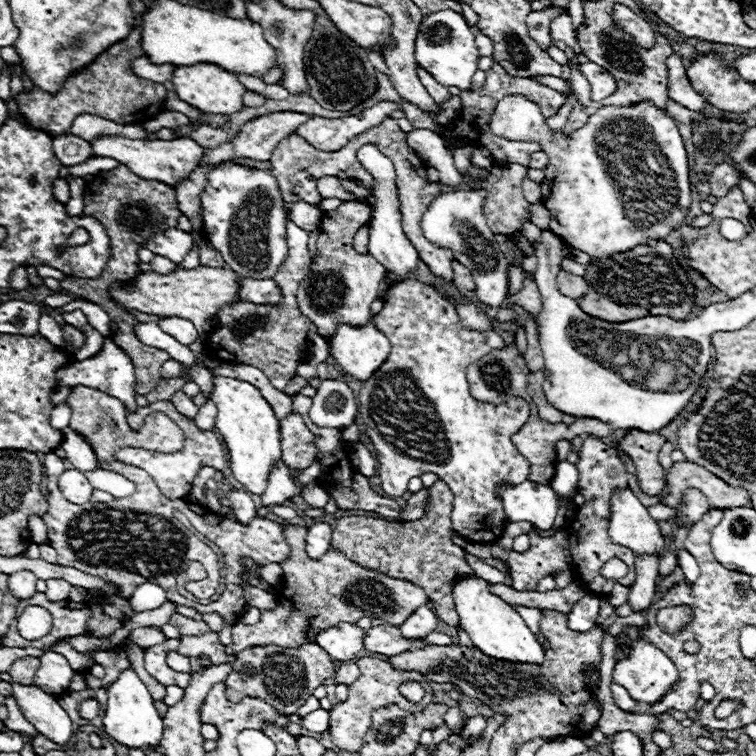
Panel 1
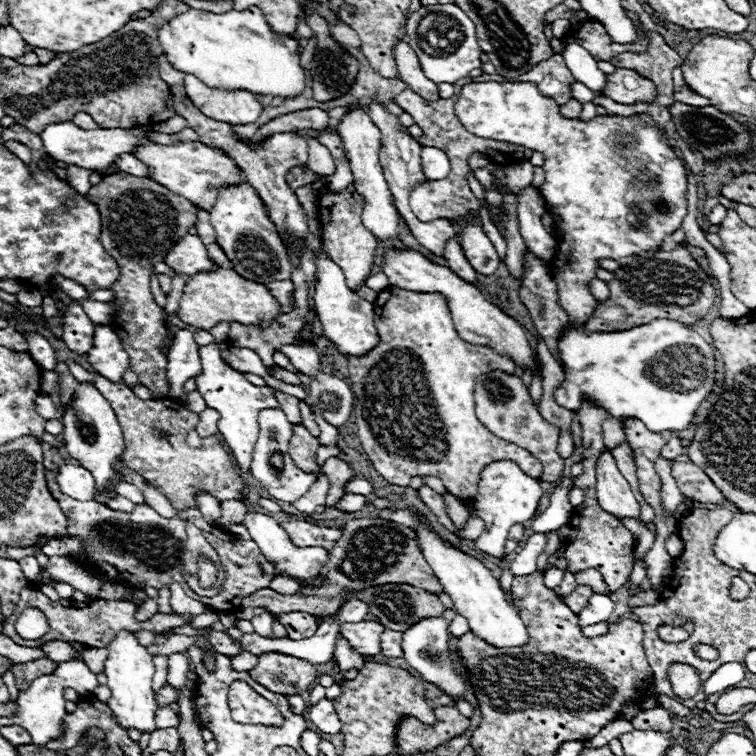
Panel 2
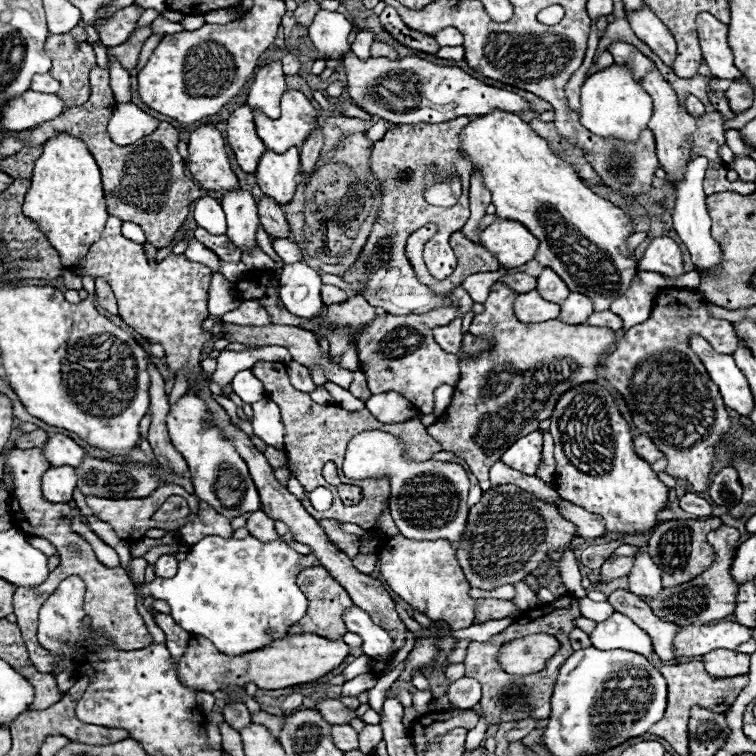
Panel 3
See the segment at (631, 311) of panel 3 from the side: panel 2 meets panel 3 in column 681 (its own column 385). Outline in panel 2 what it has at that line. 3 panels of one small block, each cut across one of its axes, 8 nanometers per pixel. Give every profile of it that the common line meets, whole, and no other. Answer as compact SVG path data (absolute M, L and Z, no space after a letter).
M378 272L378 274L372 274L372 276L366 280L366 286L370 286L370 288L372 288L372 290L376 290L376 292L382 292L384 288L388 288L388 286L390 286L390 282L388 282L386 274Z

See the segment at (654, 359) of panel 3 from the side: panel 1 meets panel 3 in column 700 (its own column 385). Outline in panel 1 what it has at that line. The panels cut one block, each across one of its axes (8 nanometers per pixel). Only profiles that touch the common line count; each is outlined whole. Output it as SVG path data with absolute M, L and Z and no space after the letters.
M406 280L406 282L396 282L388 288L388 292L384 294L384 308L382 312L374 318L374 326L390 340L392 344L392 350L390 350L390 356L388 356L388 362L368 380L362 384L362 390L360 390L360 416L362 416L362 422L366 424L366 432L376 448L376 462L378 462L378 474L380 474L380 480L382 480L382 488L386 494L390 496L402 496L406 492L406 484L412 476L422 476L426 472L434 472L438 474L438 478L442 482L446 482L454 494L454 500L452 500L452 528L462 536L466 538L468 542L496 542L504 528L506 526L506 514L504 514L504 504L502 504L502 498L496 496L496 486L498 484L506 484L506 486L516 486L524 480L528 480L528 462L524 460L524 456L520 456L520 452L514 448L512 444L512 434L518 432L524 422L528 420L530 416L530 410L528 403L520 397L511 397L506 401L499 404L488 404L484 402L478 402L476 398L472 398L470 390L468 390L468 380L466 380L466 372L468 372L468 366L480 358L480 354L488 354L488 350L494 350L494 348L500 348L504 346L504 340L494 332L494 330L484 330L484 332L478 332L478 330L468 330L460 324L460 318L454 310L454 306L450 302L446 302L434 288L422 284L422 282L416 282L416 280Z

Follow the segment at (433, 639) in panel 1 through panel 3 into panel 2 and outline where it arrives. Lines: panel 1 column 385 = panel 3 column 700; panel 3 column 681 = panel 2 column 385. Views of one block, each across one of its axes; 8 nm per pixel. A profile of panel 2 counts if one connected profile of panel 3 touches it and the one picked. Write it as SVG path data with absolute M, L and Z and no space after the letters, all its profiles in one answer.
M386 630L380 636L382 644L382 654L388 658L402 658L402 632L396 630Z

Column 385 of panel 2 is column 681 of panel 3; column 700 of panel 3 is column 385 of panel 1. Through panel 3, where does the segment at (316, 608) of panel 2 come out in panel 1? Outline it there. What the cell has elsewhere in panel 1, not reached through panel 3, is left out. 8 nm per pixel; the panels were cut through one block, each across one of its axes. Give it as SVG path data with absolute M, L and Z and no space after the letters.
M438 480L430 488L430 502L426 504L426 514L418 520L412 520L410 526L406 522L390 522L382 518L366 518L366 516L346 516L340 518L332 532L332 548L338 548L342 554L348 554L352 562L360 562L360 566L368 566L370 570L380 570L392 578L404 578L428 594L430 602L436 604L434 612L438 618L454 628L458 628L458 612L454 606L454 582L458 576L472 572L466 562L466 552L460 546L450 542L452 530L452 492L450 488Z

